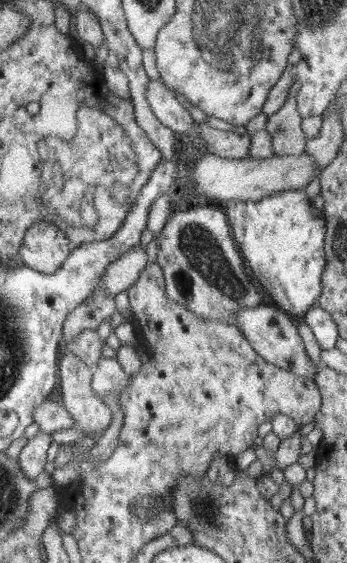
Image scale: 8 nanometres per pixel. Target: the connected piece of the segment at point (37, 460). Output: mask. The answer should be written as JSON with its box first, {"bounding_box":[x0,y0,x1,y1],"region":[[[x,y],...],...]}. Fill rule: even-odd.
{"bounding_box":[19,431,52,481],"region":[[[39,431],[32,439],[27,439],[26,446],[21,450],[19,457],[19,465],[24,474],[32,481],[46,466],[48,456],[48,448],[52,442],[50,433]]]}

